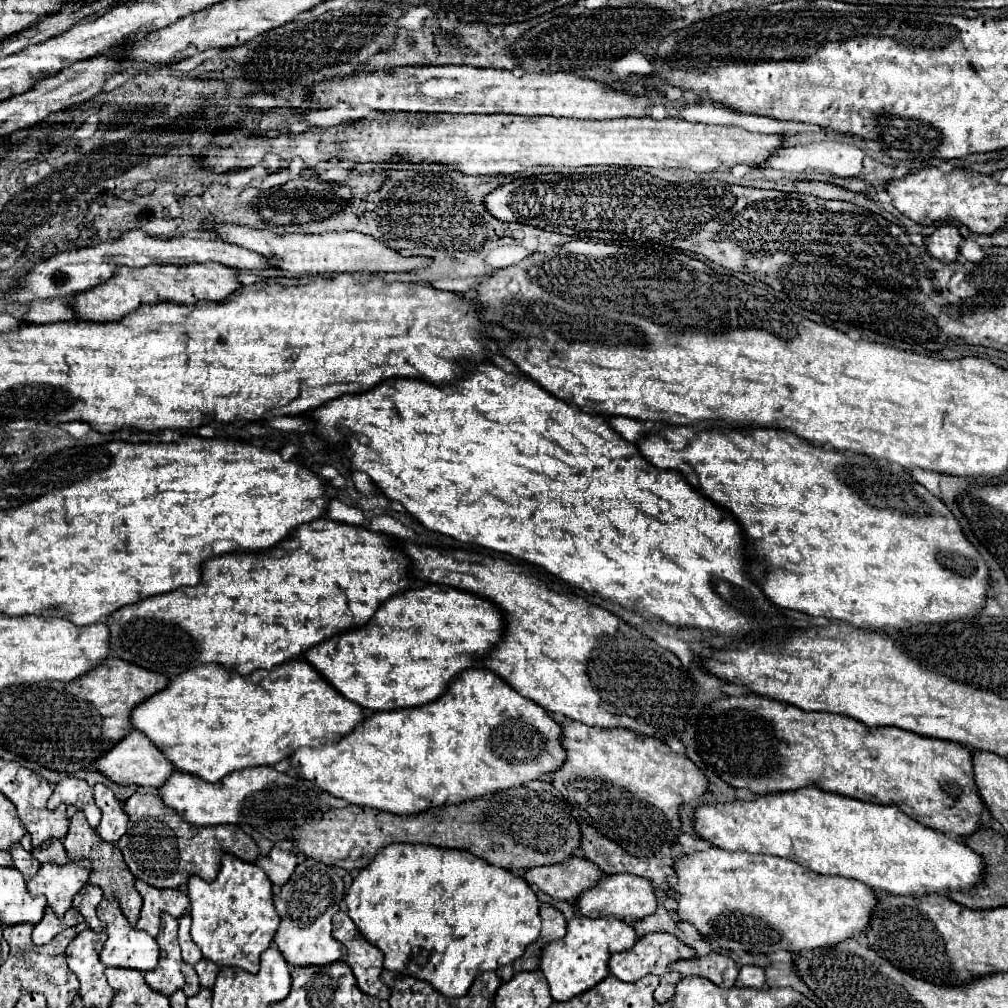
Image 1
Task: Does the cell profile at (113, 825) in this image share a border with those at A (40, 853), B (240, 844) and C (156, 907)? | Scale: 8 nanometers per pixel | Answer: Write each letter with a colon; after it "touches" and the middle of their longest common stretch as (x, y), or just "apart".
A: apart
B: touches (127, 821)
C: apart

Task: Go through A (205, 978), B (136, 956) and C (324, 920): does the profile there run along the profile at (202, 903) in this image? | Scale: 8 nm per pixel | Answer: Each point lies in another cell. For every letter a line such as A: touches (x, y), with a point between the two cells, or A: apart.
A: touches (212, 962)
B: apart
C: touches (278, 916)

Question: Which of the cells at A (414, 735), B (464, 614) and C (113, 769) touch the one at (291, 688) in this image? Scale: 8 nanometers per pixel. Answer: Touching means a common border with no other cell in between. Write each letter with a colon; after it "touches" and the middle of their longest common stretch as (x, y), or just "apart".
A: touches (329, 743)
B: touches (332, 685)
C: touches (156, 747)

